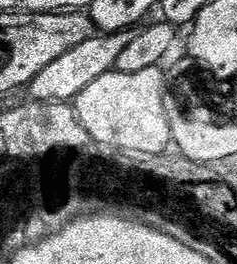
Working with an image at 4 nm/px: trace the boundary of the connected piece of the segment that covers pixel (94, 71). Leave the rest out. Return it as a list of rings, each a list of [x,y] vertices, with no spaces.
[[[111,31],[108,33],[95,33],[87,41],[82,41],[80,45],[75,45],[75,49],[67,49],[63,57],[58,57],[56,61],[51,61],[39,77],[35,77],[29,82],[27,88],[28,98],[35,103],[68,103],[72,104],[87,89],[87,85],[99,81],[107,73],[116,71],[116,62],[121,56],[123,49],[127,48],[133,39],[134,32]]]

